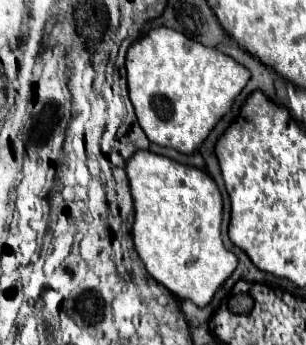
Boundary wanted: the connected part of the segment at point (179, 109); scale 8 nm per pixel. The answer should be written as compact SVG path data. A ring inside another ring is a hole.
M168 27L152 29L128 49L126 71L130 99L146 137L186 155L206 141L250 81L250 71L232 57Z

